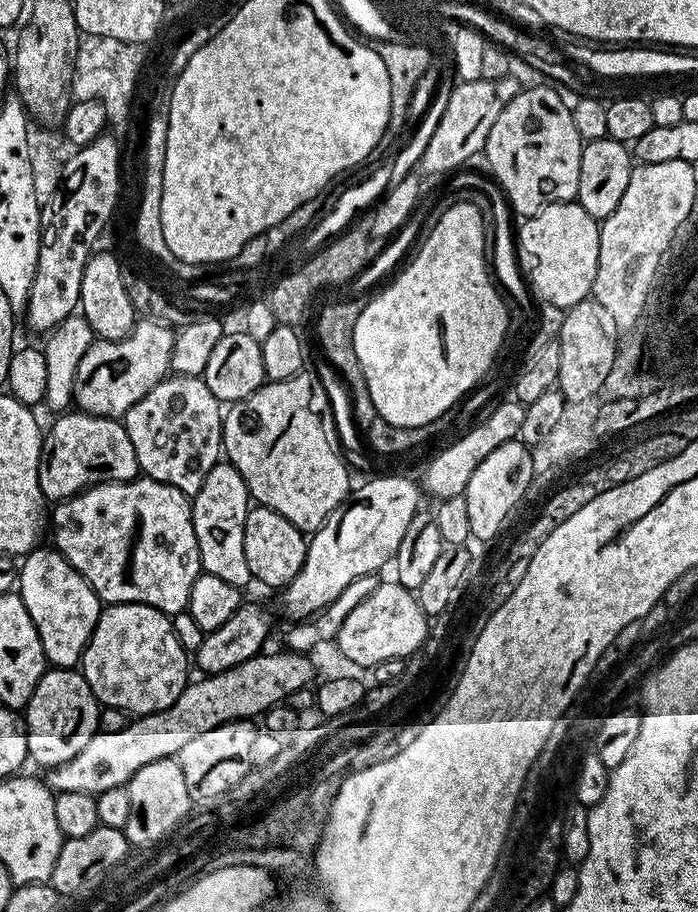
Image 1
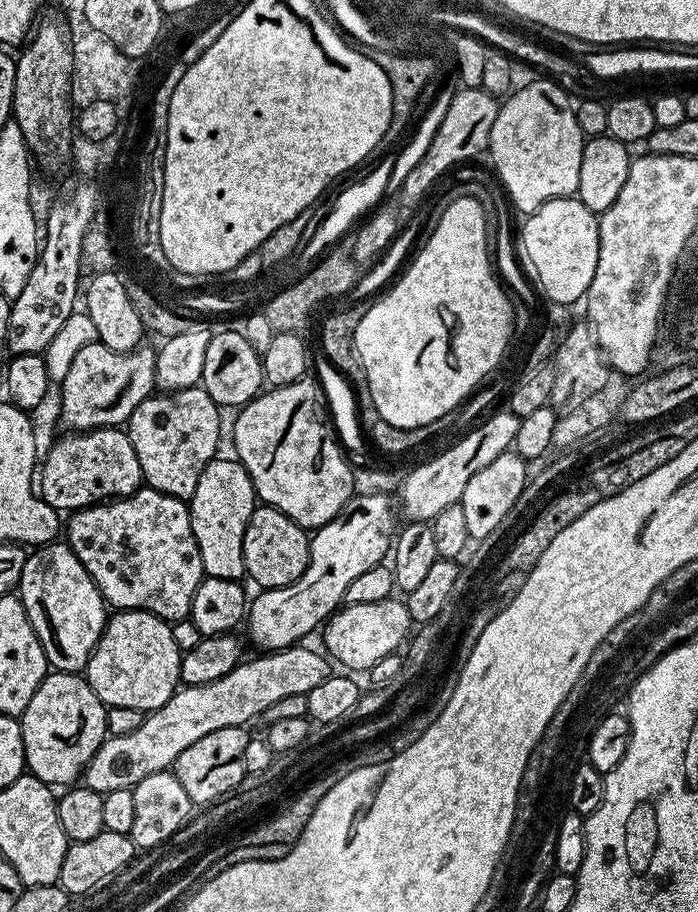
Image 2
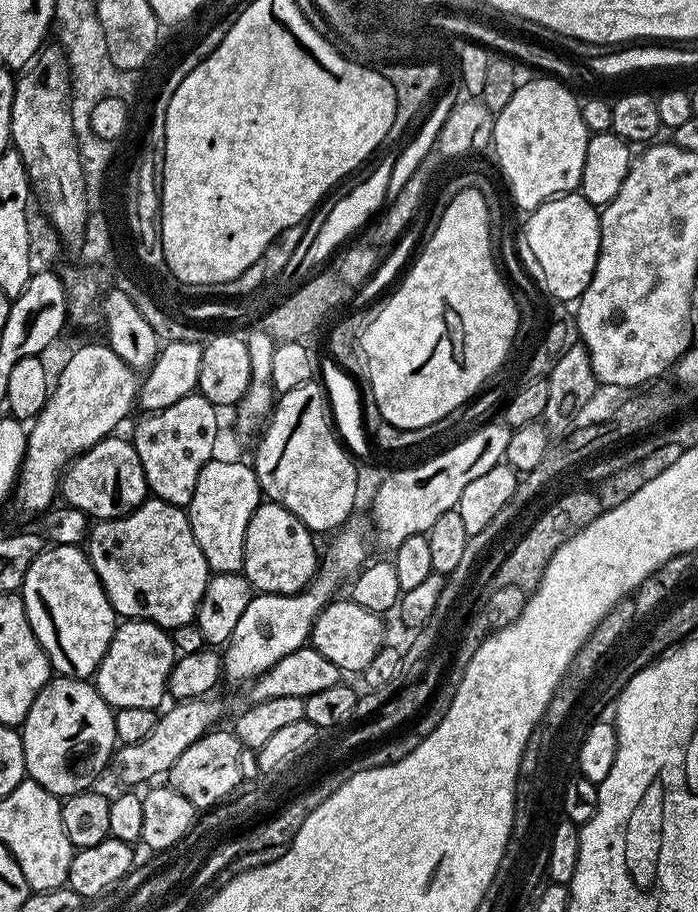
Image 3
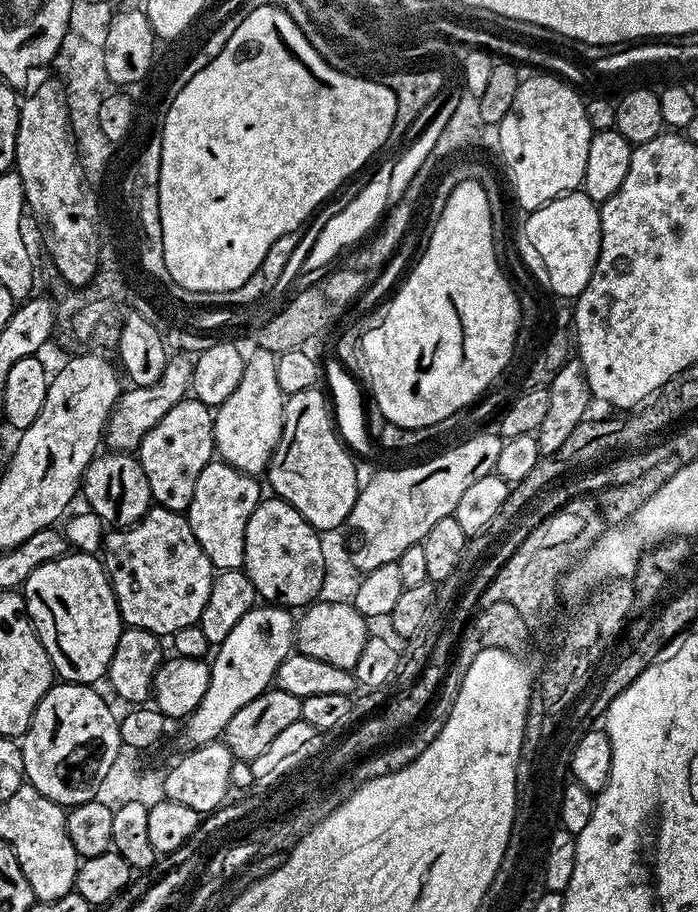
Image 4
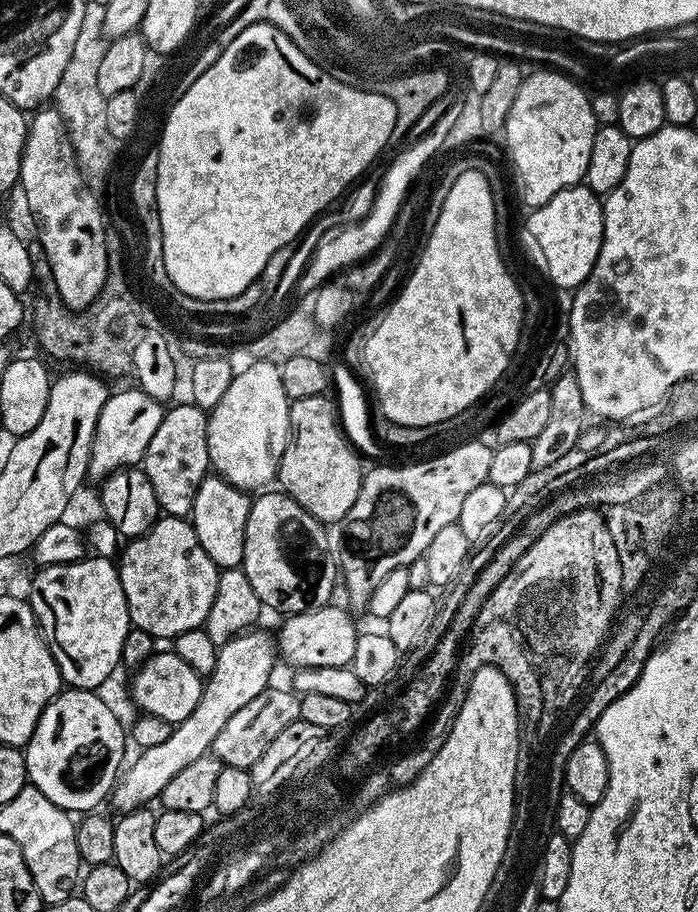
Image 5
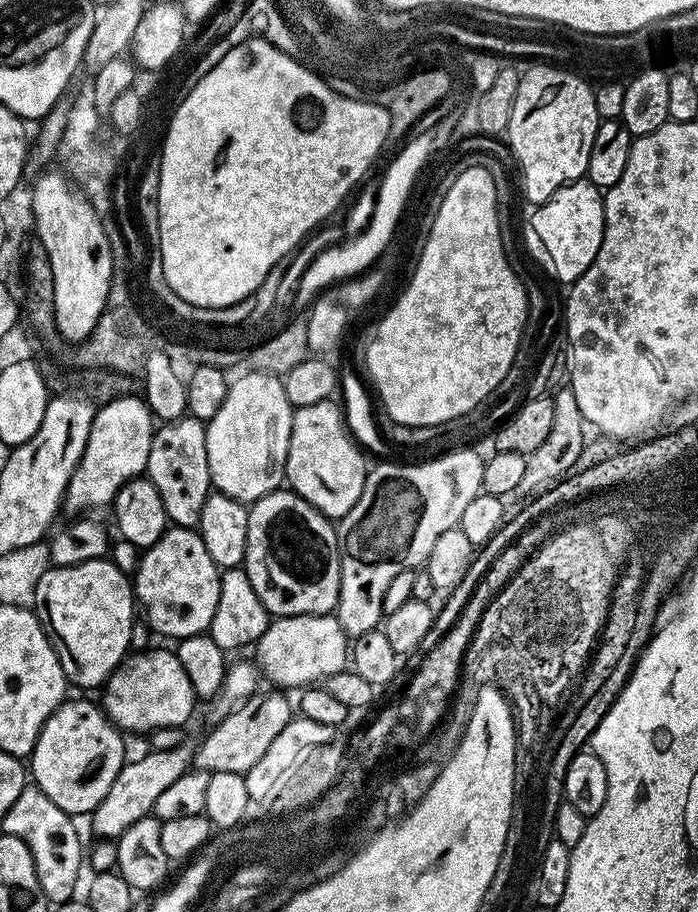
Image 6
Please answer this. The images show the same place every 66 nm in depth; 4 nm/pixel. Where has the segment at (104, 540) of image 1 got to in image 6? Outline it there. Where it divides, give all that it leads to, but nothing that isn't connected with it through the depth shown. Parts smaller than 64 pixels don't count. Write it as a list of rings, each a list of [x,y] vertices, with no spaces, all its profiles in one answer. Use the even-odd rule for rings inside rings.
[[[169,527],[167,532],[158,538],[153,548],[143,549],[139,564],[134,573],[134,600],[144,611],[143,619],[149,629],[160,636],[173,636],[179,642],[191,636],[203,636],[208,631],[214,618],[214,610],[218,610],[218,594],[220,593],[220,573],[214,558],[206,551],[206,542],[202,542],[196,528]]]

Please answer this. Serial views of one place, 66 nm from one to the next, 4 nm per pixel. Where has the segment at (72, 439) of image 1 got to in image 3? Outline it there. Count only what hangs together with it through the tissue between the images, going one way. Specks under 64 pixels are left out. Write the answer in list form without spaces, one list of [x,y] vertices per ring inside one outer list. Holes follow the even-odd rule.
[[[120,434],[99,440],[82,455],[75,457],[64,469],[58,492],[62,500],[64,496],[63,503],[67,507],[77,508],[93,521],[122,518],[150,496],[138,450],[131,439],[124,437],[123,440]]]

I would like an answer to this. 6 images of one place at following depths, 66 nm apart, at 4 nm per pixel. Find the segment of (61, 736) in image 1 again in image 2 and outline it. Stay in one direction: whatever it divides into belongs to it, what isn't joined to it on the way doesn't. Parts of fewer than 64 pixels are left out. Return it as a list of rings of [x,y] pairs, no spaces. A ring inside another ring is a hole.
[[[49,671],[38,690],[34,690],[30,706],[19,717],[27,771],[49,786],[75,785],[109,735],[107,714],[108,708],[95,696],[83,675]]]

